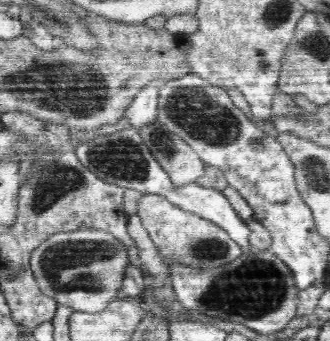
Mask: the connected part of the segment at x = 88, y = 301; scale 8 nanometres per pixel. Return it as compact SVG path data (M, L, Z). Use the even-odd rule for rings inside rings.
M76 229L75 231L59 232L44 240L42 244L31 254L30 268L34 273L40 290L50 298L53 298L60 306L72 308L80 312L103 312L112 300L119 298L123 288L124 276L127 276L128 252L123 240L116 239L104 229Z

